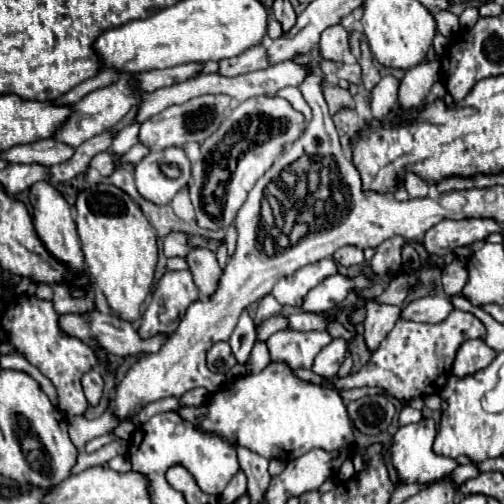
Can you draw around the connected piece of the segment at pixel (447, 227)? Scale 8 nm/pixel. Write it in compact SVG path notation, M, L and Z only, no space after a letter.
M444 219L426 233L424 247L428 253L446 257L454 247L484 241L492 233L502 233L502 225L494 219Z

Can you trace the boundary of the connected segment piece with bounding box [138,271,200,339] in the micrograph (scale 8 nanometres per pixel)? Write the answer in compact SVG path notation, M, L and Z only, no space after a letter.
M168 271L162 275L158 287L152 293L150 305L146 307L138 335L142 339L154 335L172 335L184 317L184 311L200 299L198 287L192 281L190 271Z

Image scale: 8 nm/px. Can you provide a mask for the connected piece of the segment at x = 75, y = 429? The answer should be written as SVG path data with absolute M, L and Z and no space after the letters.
M104 413L98 419L86 419L84 415L76 415L70 419L70 439L72 443L82 449L90 439L100 437L104 433L110 433L118 425L118 419L112 413Z

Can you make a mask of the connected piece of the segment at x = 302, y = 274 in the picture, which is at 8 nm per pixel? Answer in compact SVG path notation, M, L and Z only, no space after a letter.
M322 259L318 263L304 265L294 275L280 279L272 289L272 295L282 305L300 307L300 303L304 301L304 295L334 273L338 273L338 271L336 271L336 263L332 259Z

